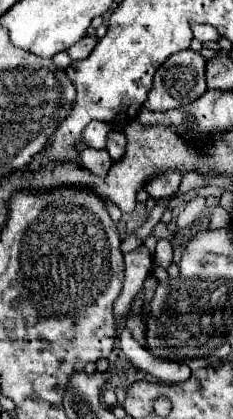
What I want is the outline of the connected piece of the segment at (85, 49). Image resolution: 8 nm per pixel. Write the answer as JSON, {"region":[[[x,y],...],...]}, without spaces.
{"region":[[[86,35],[82,41],[78,41],[76,45],[72,45],[72,47],[68,49],[68,55],[70,55],[74,61],[86,59],[86,57],[92,53],[92,49],[96,47],[96,43],[98,43],[98,39],[96,39],[94,35]]]}

